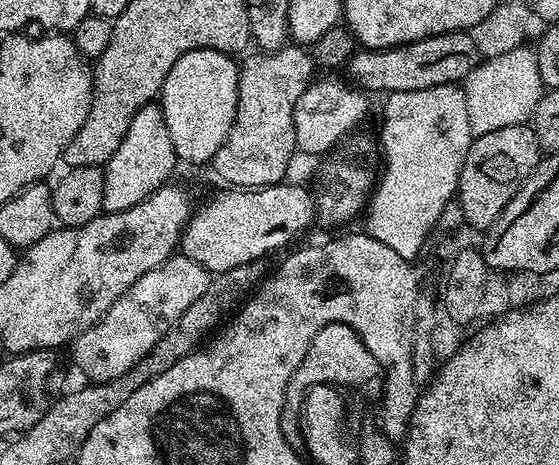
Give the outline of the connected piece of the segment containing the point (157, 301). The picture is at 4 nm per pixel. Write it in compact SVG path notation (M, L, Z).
M173 254L164 264L149 270L149 274L141 274L92 328L75 337L69 351L75 355L76 366L91 382L121 378L165 338L181 314L205 294L212 279L212 273L182 254Z

